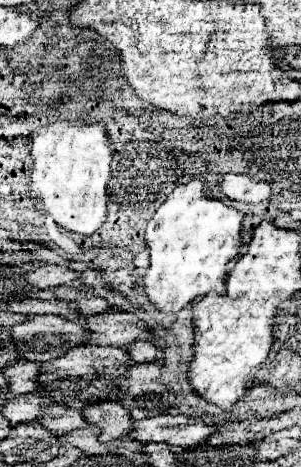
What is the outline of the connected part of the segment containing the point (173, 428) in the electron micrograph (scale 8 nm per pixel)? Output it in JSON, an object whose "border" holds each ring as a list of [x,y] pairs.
{"border":[[[161,414],[145,420],[135,420],[131,424],[129,438],[141,444],[163,442],[163,444],[175,444],[175,446],[187,448],[187,446],[205,442],[205,438],[213,432],[215,428],[207,426],[201,418],[183,416],[183,414],[177,414],[177,416]]]}

